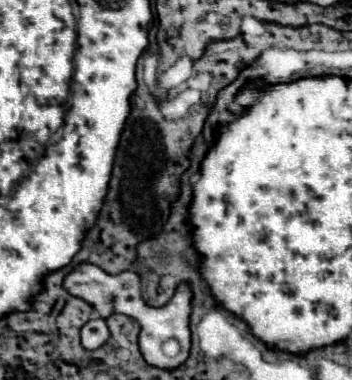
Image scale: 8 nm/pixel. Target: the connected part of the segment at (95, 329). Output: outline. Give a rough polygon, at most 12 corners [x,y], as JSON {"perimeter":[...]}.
{"perimeter":[[104,319],[82,327],[82,347],[94,351],[106,343],[110,331]]}

